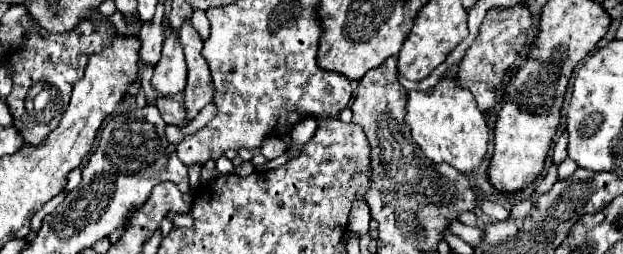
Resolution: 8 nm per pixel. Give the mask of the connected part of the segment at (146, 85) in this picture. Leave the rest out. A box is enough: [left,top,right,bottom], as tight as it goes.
[141,63,155,103]

